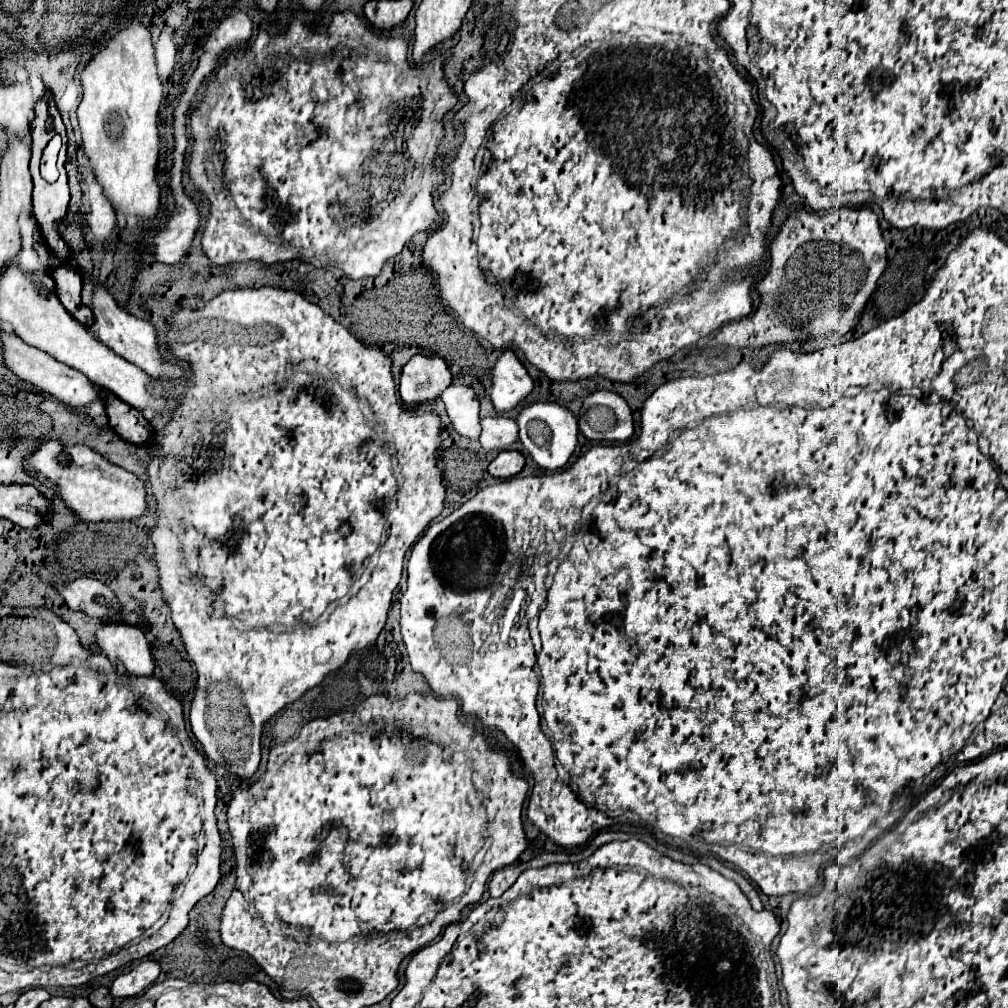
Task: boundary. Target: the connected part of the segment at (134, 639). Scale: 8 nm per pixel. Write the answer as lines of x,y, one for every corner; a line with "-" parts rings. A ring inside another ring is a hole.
125,622
107,624
97,632
97,644
115,664
121,676
153,676
155,660
151,644
137,626

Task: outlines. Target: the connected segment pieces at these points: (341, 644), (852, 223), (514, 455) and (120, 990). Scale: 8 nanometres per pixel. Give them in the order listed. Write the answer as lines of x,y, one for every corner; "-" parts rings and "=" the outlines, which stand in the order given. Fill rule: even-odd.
269,286
259,288
259,290
251,290
251,288
227,290
215,296
201,310
181,308
169,318
169,322
171,322
171,330
167,334
167,346
181,360
191,362
191,372
187,380
173,382
173,388
169,390
171,396
175,400
179,396
179,400
173,412
173,420
165,426
163,438
159,440
159,446
153,458
157,462
153,468
153,494
157,498
159,526
151,534
151,538
157,548
157,566
159,566
159,576
161,576
159,584
165,592
165,600
171,606
171,616
177,630
181,632
185,650
189,658
195,662
197,672
199,672
197,692
191,702
191,714
189,714
191,730
195,738
199,740
207,760
213,766
221,766
233,776
251,780
261,760
259,736
261,736
263,724
271,716
275,716
279,710
283,710
287,704
295,702
301,694
321,684
327,674
343,666
353,650
363,650
369,644
373,644
379,632
383,630
385,620
387,620
387,610
391,606
391,596
401,580
405,554
419,540
419,536
425,532
429,522
437,518
443,510
445,486
441,482
441,472
435,466
435,452
441,442
439,440
439,416
433,412
419,414
415,410
405,410
403,404
397,400
397,390
395,390
395,382
391,374
391,360
377,346
363,346
355,336
351,336
347,328
343,328
329,314
325,314
317,304
311,304
295,290
269,288
-
389,448
397,456
389,456
-
287,486
295,486
295,488
287,492
285,490
-
387,506
388,519
385,516
=
839,208
825,216
809,214
809,212
793,212
785,224
781,226
779,234
769,246
771,266
767,276
757,284
763,306
745,320
729,322
719,330
715,340
709,344
727,344
727,346
751,346
759,348
765,344
775,342
795,342
807,340
811,336
827,336
827,334
847,334
855,324
857,318
873,294
879,276
887,266
887,244
879,226
879,218
869,208
=
503,450
489,464
489,474
495,478
511,478
511,476
517,476
523,470
523,466
525,466
525,458
521,452
=
143,960
143,962
139,962
135,968
131,968
131,970
125,972
125,974
119,974
119,976
113,980
111,994
113,994
115,998
137,996
137,994
141,994
143,990
147,990
147,988
157,980
159,974
161,974
159,962

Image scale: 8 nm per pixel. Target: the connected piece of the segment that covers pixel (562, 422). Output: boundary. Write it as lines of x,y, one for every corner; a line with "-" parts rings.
533,402
525,404
521,408
521,414
517,416
519,424
519,440
525,446
525,450
531,454
531,458
545,470
561,470
573,456
577,448
577,436
579,436
579,426
577,418
563,406
555,402

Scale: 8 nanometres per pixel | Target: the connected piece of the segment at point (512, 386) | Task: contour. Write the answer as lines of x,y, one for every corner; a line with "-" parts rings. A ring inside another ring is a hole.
503,352
493,368
493,390
491,400
497,412
509,412
523,404
533,392
535,382
527,374
525,366
513,352

